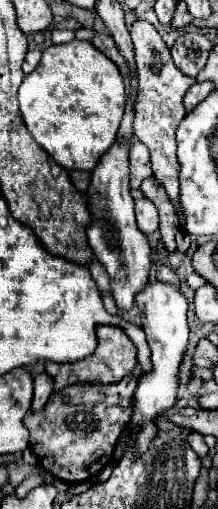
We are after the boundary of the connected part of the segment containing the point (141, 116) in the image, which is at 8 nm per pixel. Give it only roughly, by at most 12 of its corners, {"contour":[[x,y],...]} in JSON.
{"contour":[[134,21],[134,135],[176,207],[176,129],[194,79],[148,21]]}

